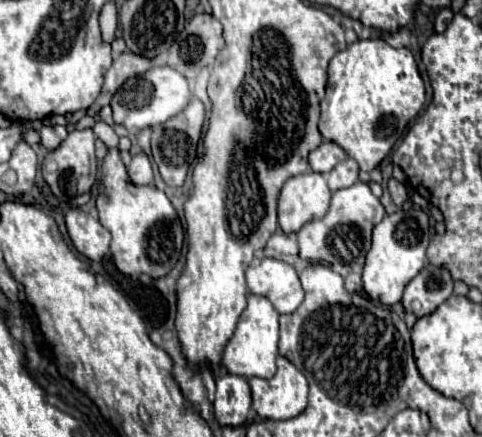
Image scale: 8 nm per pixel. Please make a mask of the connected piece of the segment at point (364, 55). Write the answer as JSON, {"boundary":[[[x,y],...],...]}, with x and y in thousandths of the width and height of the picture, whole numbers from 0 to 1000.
{"boundary":[[[755,89],[701,117],[680,149],[676,222],[668,227],[664,304],[672,318],[701,327],[751,391],[772,391],[809,350],[822,318],[863,268],[884,233],[884,204],[867,149],[846,112],[817,112],[797,89]]]}

